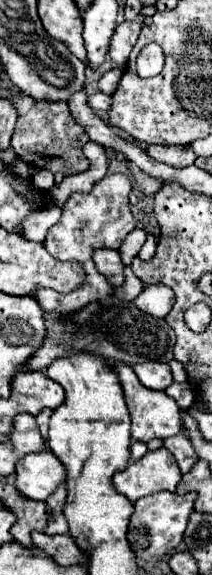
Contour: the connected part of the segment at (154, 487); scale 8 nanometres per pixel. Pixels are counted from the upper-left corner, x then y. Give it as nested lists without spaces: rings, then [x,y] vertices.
[[[165,447],[157,451],[147,451],[145,457],[141,457],[139,461],[131,461],[127,469],[113,475],[115,489],[131,501],[153,495],[161,489],[175,491],[179,481],[181,473],[177,461]]]

